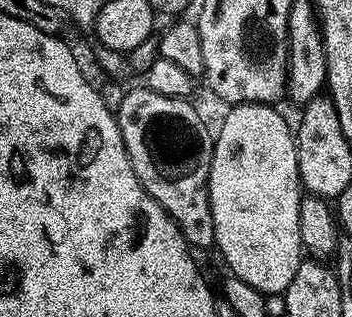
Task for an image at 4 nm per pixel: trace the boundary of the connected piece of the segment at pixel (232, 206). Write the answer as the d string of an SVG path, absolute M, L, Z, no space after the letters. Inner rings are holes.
M250 103L248 105L234 105L228 110L225 122L221 125L221 134L216 134L213 142L213 162L209 165L209 212L213 219L213 235L215 238L216 252L221 252L223 260L229 264L228 272L238 277L243 283L251 283L266 295L284 294L285 288L295 279L297 268L303 260L303 246L301 243L301 228L299 227L299 211L301 210L301 199L303 196L303 182L301 172L297 166L297 143L294 134L291 132L291 125L284 121L279 114L265 103Z

